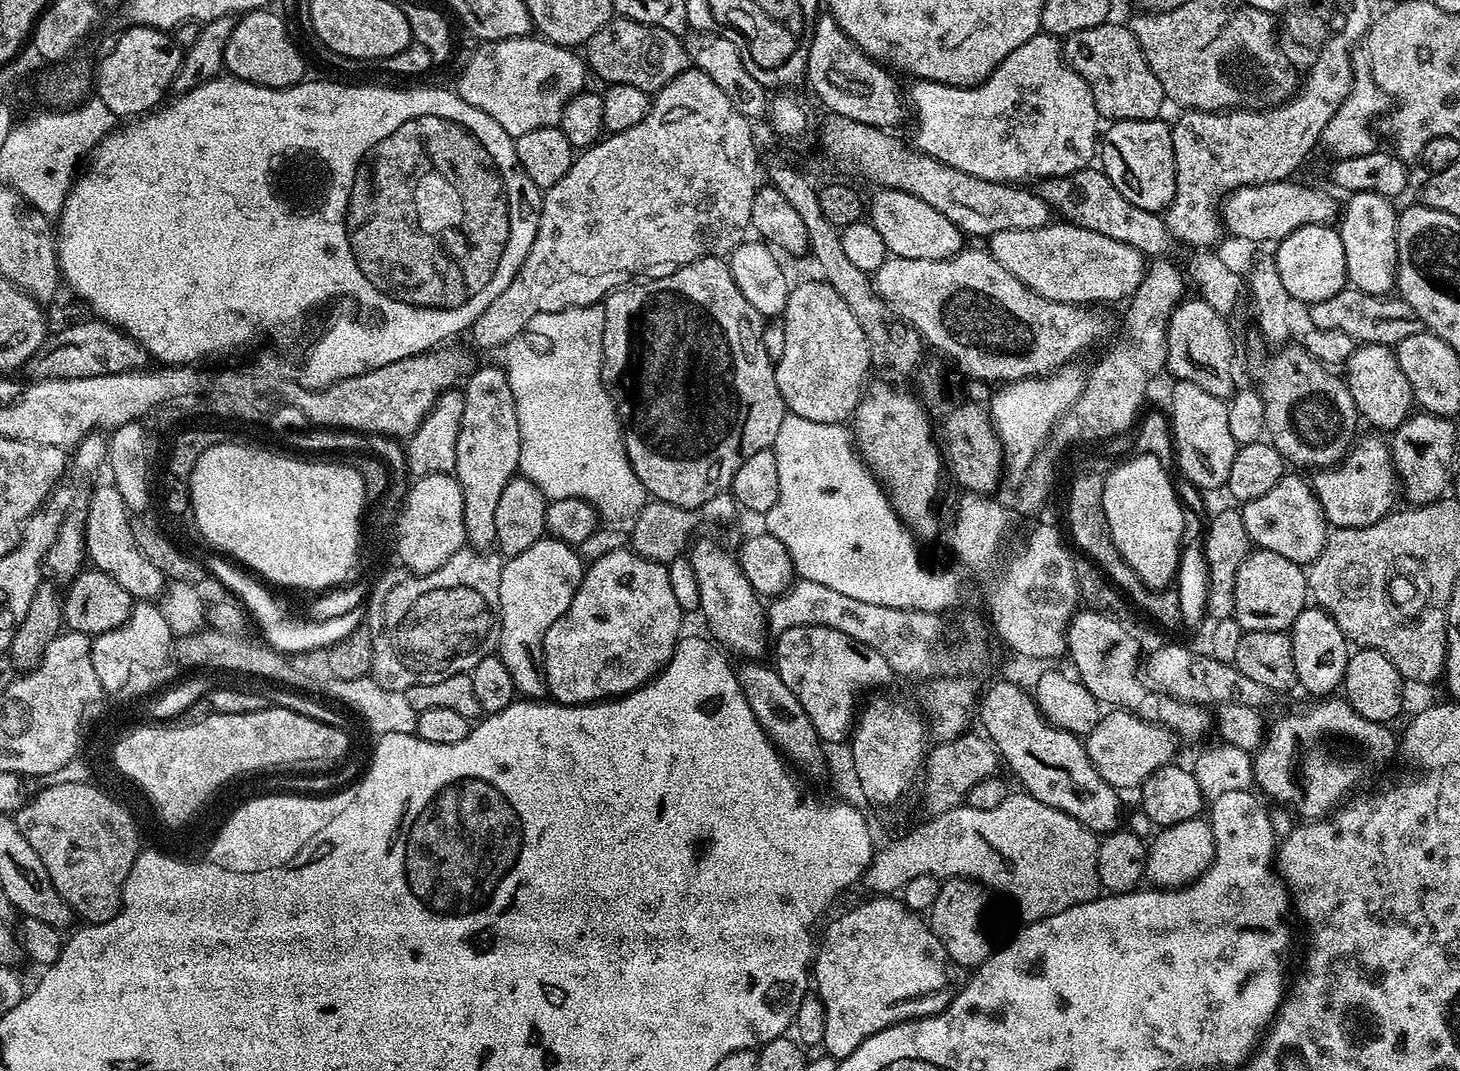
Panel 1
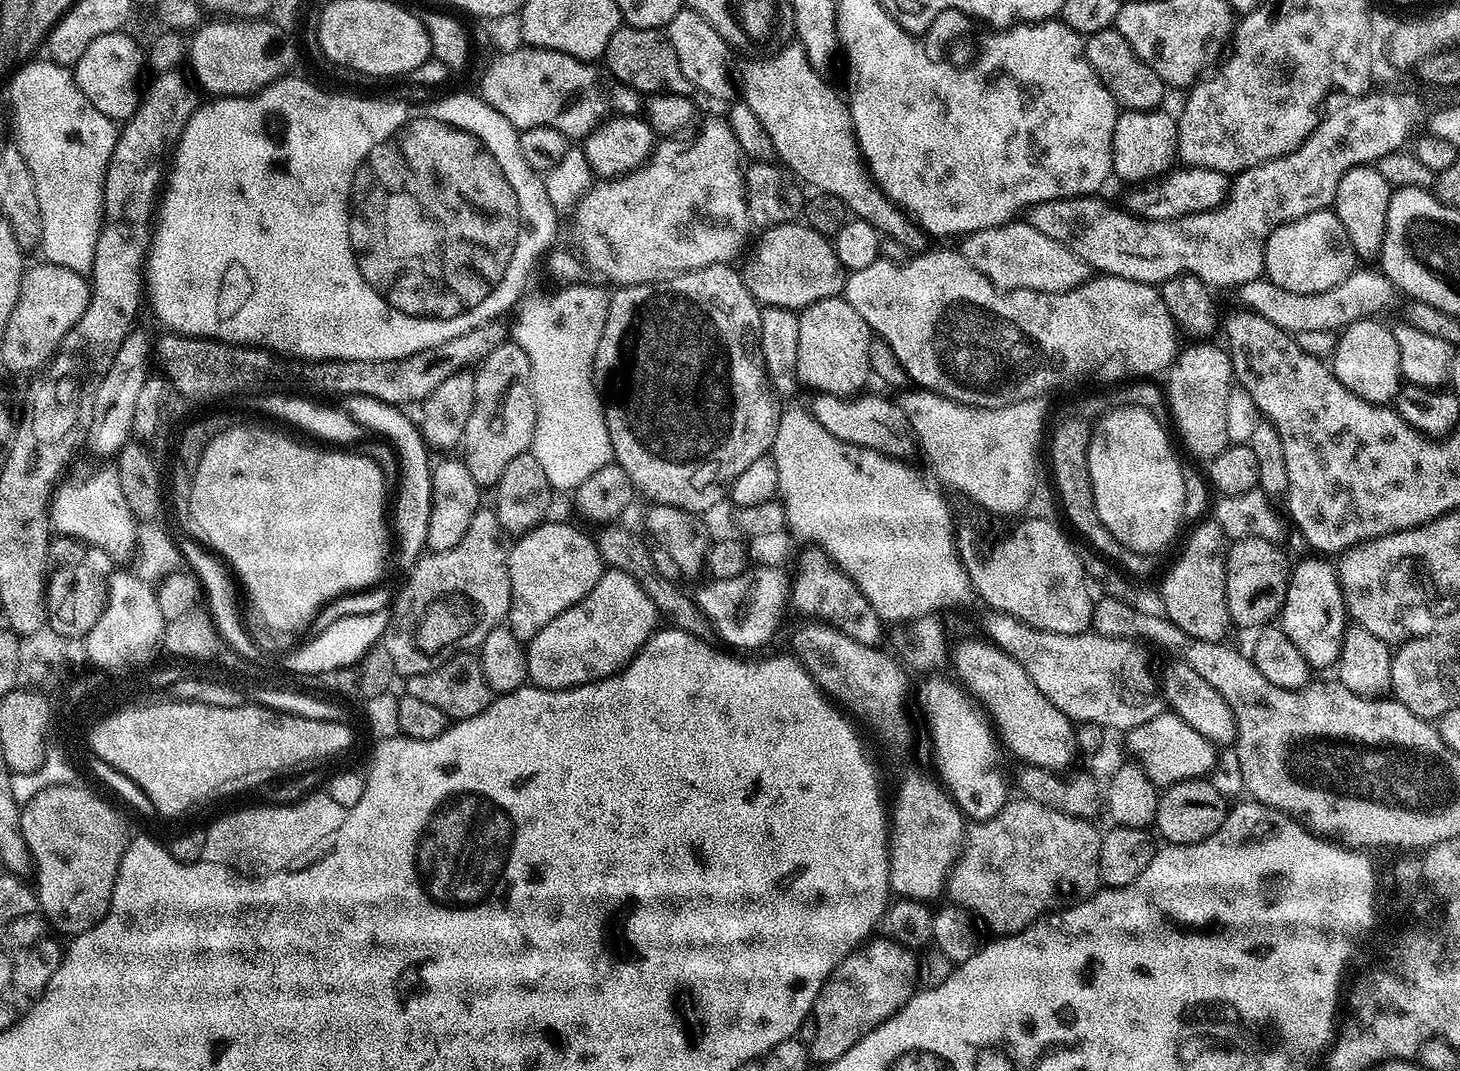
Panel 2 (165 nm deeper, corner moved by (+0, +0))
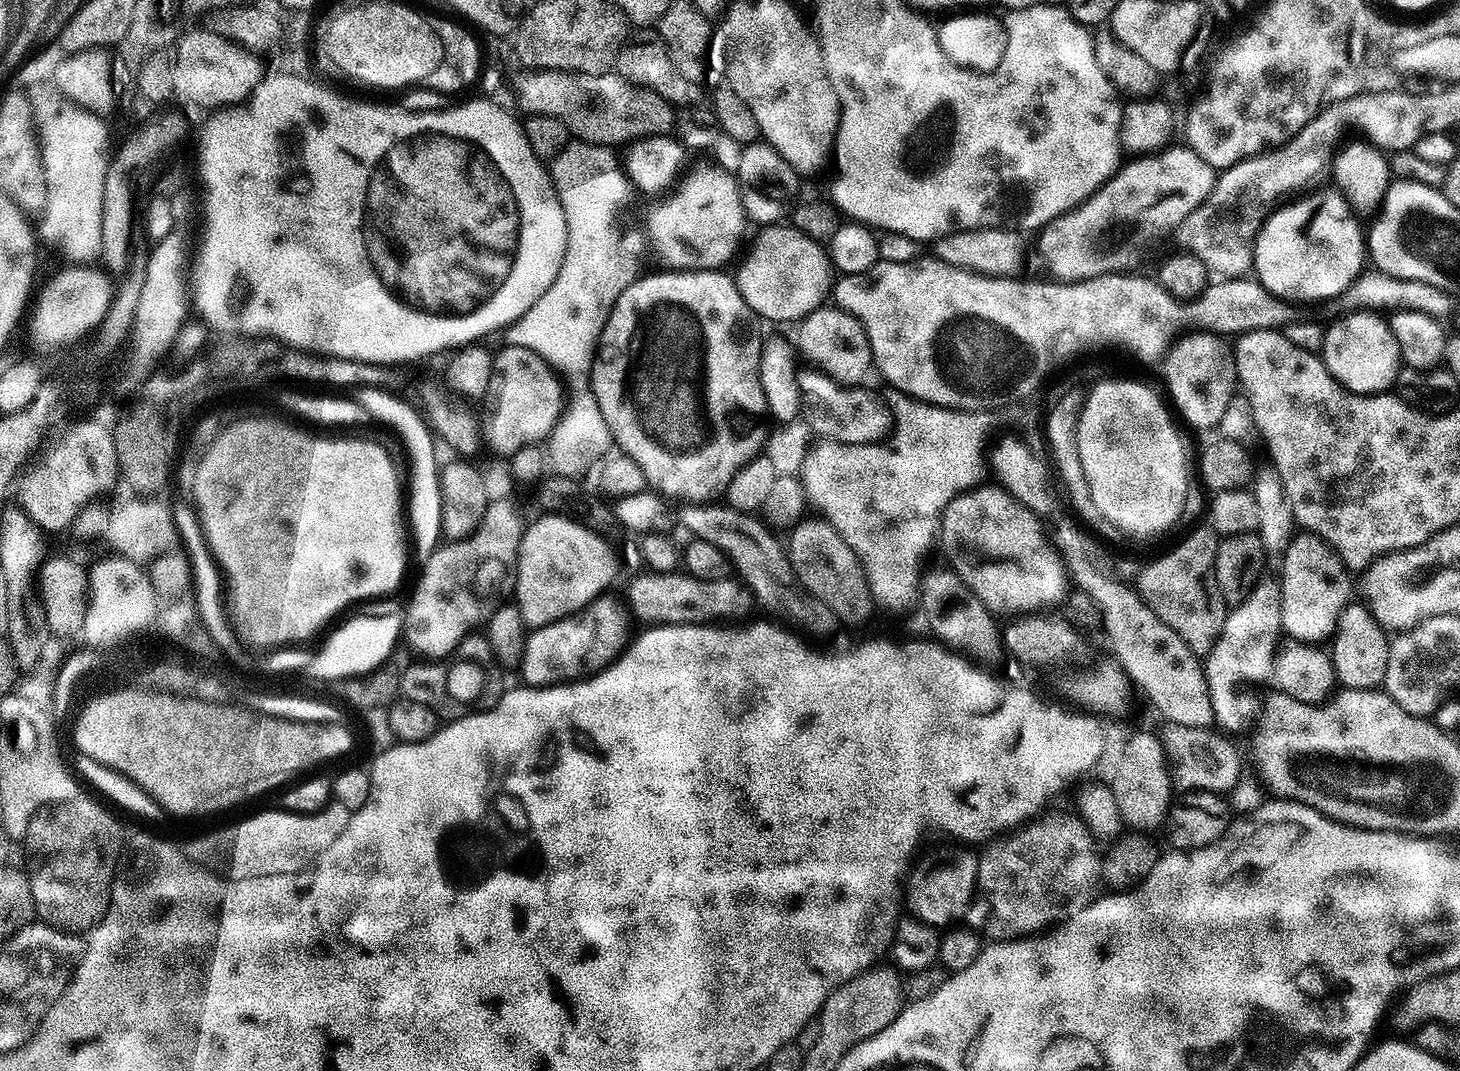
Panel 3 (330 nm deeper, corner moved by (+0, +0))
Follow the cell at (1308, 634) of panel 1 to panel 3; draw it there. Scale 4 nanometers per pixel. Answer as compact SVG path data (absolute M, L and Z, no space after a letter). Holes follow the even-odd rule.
M1306 531L1293 535L1284 555L1284 563L1278 569L1283 635L1302 644L1317 646L1331 641L1336 635L1342 610L1353 599L1351 578L1349 569L1345 568L1336 551L1322 538Z

